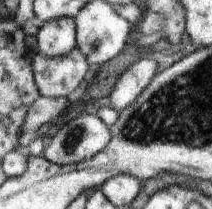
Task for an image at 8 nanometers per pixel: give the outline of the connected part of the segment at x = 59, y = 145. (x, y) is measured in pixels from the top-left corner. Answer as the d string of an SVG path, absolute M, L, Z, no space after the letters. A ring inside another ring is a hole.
M80 112L47 139L43 159L57 165L83 162L106 148L109 140L108 127L96 115Z

